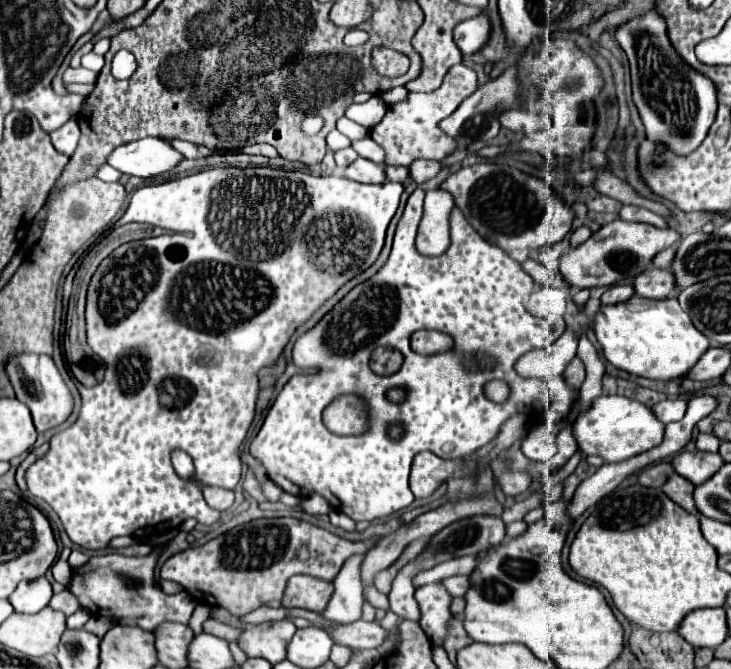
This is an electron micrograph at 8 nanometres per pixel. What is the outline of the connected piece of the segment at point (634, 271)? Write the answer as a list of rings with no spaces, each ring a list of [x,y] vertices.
[[[614,220],[602,226],[596,234],[592,234],[582,246],[570,250],[560,258],[560,272],[562,276],[576,288],[596,288],[596,286],[612,286],[622,278],[636,278],[642,274],[650,264],[652,258],[670,248],[680,234],[676,230],[660,230],[650,224]]]

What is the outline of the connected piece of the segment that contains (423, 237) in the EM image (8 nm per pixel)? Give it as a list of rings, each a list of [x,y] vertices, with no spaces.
[[[438,188],[428,190],[424,198],[424,218],[418,228],[416,248],[424,256],[438,256],[450,246],[448,216],[454,206],[450,192]]]

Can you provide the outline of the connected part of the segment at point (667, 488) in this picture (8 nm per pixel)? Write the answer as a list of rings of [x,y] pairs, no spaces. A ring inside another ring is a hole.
[[[674,474],[674,476],[670,476],[670,480],[664,484],[662,490],[664,490],[666,496],[670,496],[676,504],[680,504],[684,510],[688,510],[688,512],[692,512],[692,514],[698,516],[698,510],[696,510],[696,504],[694,504],[694,496],[692,496],[694,488],[696,488],[696,486],[690,484],[690,480],[686,480],[686,478]]]

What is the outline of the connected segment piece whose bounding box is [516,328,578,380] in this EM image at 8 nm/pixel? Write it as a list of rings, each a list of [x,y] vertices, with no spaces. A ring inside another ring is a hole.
[[[566,328],[564,334],[542,350],[530,350],[516,362],[516,372],[526,378],[546,378],[552,380],[560,376],[566,364],[574,358],[578,348],[578,334],[572,328]]]

